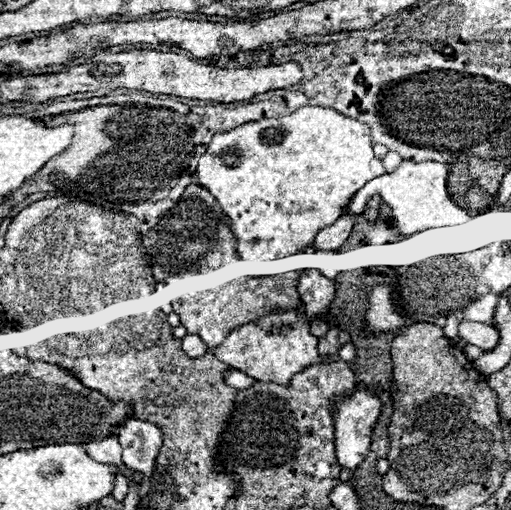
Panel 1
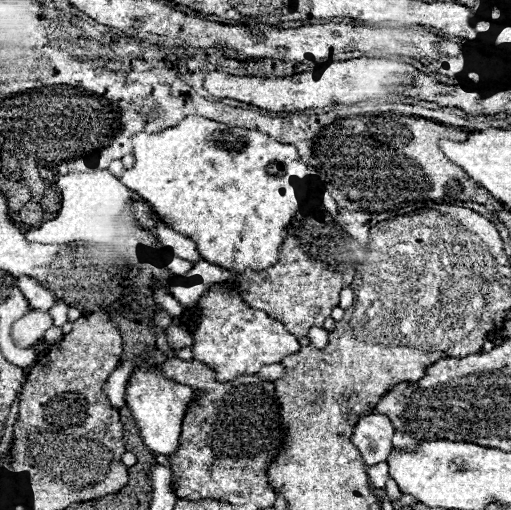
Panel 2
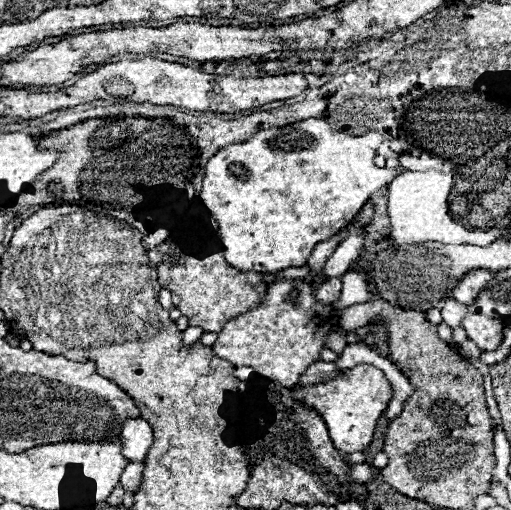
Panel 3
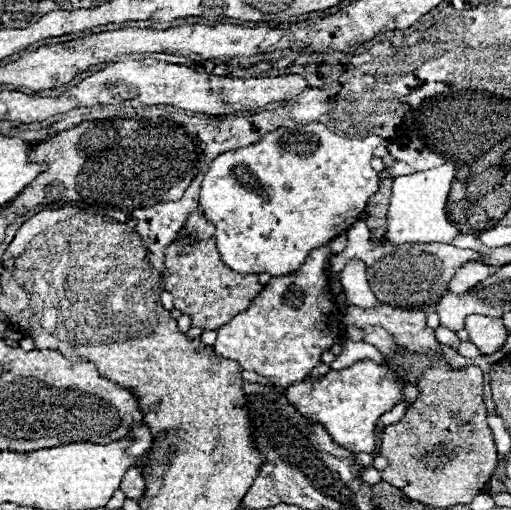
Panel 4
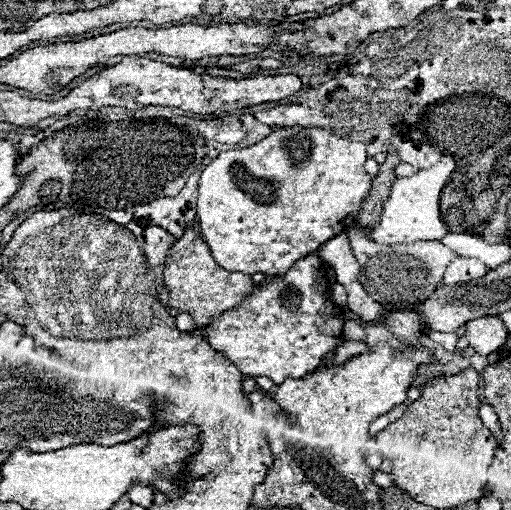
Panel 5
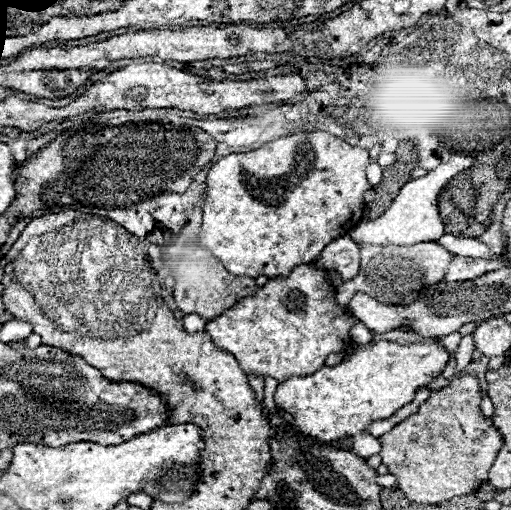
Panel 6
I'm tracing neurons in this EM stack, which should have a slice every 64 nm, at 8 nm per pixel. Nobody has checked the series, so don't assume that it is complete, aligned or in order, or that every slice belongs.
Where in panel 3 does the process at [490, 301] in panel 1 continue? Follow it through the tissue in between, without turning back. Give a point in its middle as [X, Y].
[470, 287]

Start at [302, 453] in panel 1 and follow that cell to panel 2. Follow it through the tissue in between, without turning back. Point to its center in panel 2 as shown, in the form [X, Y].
[230, 434]

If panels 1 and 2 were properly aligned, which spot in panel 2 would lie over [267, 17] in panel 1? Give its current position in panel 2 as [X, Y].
[240, 26]

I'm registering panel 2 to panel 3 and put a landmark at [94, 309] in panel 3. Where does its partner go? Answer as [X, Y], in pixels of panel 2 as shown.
[416, 309]

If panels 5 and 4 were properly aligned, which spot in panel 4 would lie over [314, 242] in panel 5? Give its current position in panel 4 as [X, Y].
[318, 243]

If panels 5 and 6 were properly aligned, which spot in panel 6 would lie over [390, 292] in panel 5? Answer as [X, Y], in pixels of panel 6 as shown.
[394, 293]

